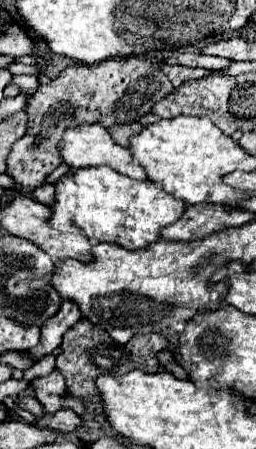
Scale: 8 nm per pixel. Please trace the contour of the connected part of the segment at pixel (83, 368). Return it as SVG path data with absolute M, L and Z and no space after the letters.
M80 319L74 327L70 327L64 333L64 341L62 341L64 353L56 357L56 369L66 377L66 387L70 393L76 393L80 397L94 397L98 395L98 389L94 385L94 379L98 375L102 373L124 375L132 369L140 369L144 373L156 373L158 371L156 353L164 351L166 347L168 347L168 339L156 333L134 335L126 345L120 345L104 329L94 327L88 319Z

